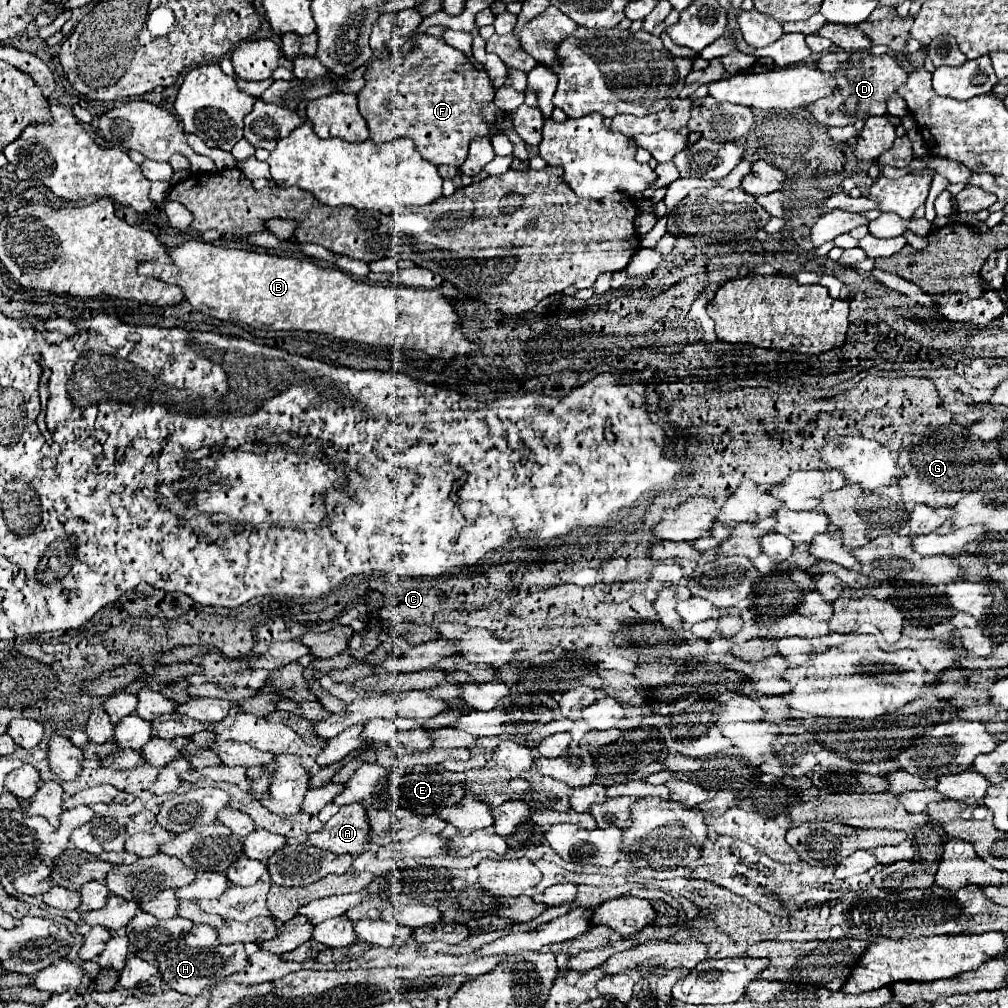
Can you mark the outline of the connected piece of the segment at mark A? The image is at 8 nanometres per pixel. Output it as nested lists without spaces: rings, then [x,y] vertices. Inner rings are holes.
[[[360,804],[342,806],[326,824],[324,830],[310,834],[310,844],[334,854],[364,854],[370,840],[370,820]]]

